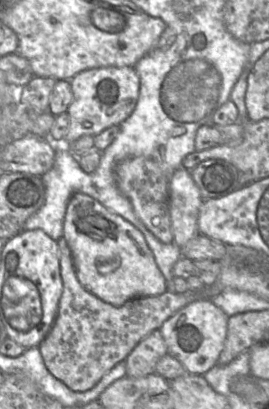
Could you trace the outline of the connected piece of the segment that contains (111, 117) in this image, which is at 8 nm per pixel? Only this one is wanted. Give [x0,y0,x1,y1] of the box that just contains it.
[65,67,140,143]

